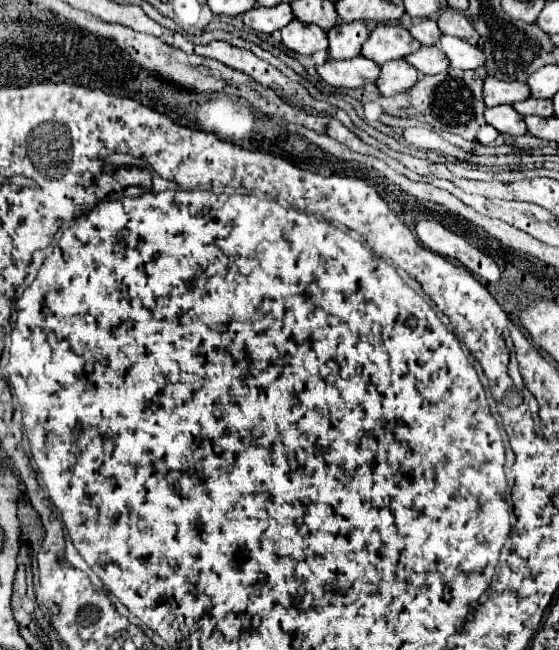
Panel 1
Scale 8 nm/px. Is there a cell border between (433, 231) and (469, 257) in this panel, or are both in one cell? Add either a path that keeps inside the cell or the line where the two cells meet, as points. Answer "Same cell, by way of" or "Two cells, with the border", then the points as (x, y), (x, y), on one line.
Same cell, by way of (453, 241)

